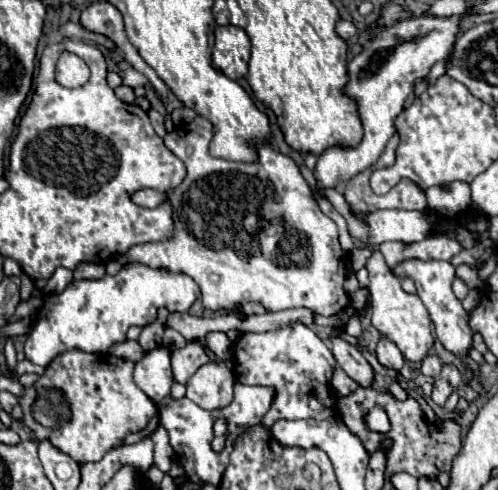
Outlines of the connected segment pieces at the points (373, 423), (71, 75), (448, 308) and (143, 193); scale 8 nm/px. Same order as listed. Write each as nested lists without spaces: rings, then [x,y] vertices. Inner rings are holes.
[[[378,406],[374,410],[370,410],[368,412],[368,418],[366,418],[366,426],[370,430],[376,430],[376,432],[386,432],[388,426],[390,426],[386,412],[382,408],[378,408]]]
[[[62,52],[62,72],[58,76],[58,70],[56,70],[56,82],[66,88],[76,88],[76,86],[86,84],[88,78],[90,78],[90,70],[86,62],[78,58],[76,54]]]
[[[412,258],[412,260],[402,260],[400,264],[396,264],[392,268],[392,272],[398,278],[412,278],[414,280],[418,296],[424,302],[424,306],[426,306],[426,310],[430,314],[430,320],[434,324],[436,336],[442,342],[442,346],[446,350],[458,354],[458,356],[466,356],[468,350],[472,348],[472,330],[468,326],[468,314],[464,312],[460,300],[452,292],[452,282],[456,278],[454,266],[450,262],[438,262],[438,260],[422,262],[418,258]]]
[[[144,188],[144,190],[138,190],[132,194],[132,202],[142,204],[142,206],[158,206],[162,200],[166,200],[166,194],[152,192],[150,188]]]

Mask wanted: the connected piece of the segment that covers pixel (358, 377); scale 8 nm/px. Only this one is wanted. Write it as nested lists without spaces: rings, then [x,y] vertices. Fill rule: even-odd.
[[[330,336],[328,338],[332,344],[332,354],[338,362],[338,366],[360,386],[372,386],[374,382],[374,372],[368,360],[360,354],[360,350],[348,342],[344,342],[340,336]]]

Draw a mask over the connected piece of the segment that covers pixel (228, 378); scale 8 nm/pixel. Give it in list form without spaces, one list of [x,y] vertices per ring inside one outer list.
[[[208,362],[188,380],[186,396],[204,410],[216,410],[232,402],[234,374],[224,362]]]

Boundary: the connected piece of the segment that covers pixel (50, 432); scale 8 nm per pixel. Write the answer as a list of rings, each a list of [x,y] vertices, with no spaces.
[[[82,350],[60,354],[60,358],[52,360],[46,372],[32,386],[24,388],[24,394],[18,398],[24,414],[22,424],[32,432],[34,440],[48,440],[52,446],[68,454],[78,464],[98,462],[108,450],[116,446],[140,442],[158,428],[160,416],[158,406],[134,384],[132,370],[134,362],[110,354],[88,354]]]

